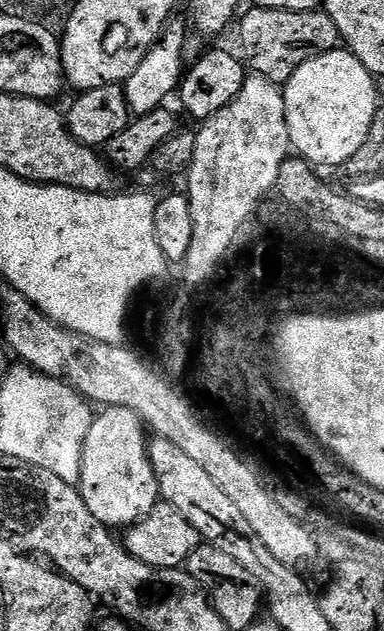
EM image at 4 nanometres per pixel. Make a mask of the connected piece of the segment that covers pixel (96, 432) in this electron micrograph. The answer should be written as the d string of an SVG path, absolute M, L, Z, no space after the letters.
M111 407L105 408L104 413L99 414L98 419L93 420L88 437L84 440L84 459L80 463L80 480L78 482L78 488L82 499L86 503L86 507L90 509L91 514L94 515L94 519L98 519L104 525L109 527L117 527L116 525L124 525L123 527L131 527L140 520L141 517L147 517L150 510L156 508L158 504L158 498L160 497L160 484L156 482L156 470L153 466L152 459L150 456L150 441L144 438L144 431L146 431L146 425L141 420L139 414L136 413L135 409L114 409Z

